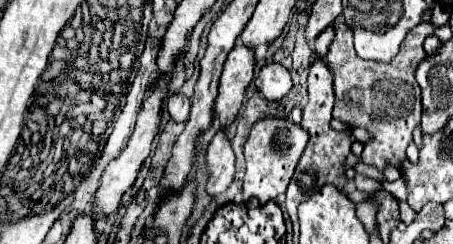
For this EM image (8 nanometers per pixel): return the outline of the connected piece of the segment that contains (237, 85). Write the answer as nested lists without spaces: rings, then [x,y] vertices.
[[[236,45],[224,63],[218,97],[214,103],[214,119],[218,119],[220,129],[226,129],[234,123],[240,105],[244,101],[246,87],[252,81],[252,75],[254,75],[254,51]]]

